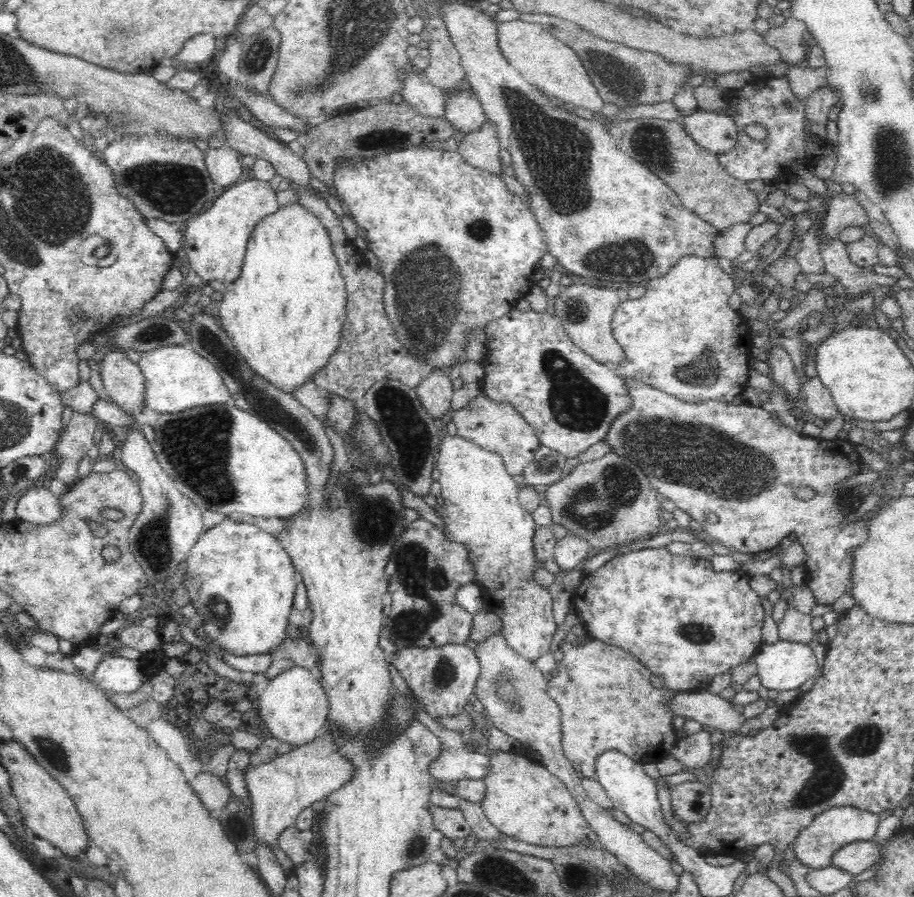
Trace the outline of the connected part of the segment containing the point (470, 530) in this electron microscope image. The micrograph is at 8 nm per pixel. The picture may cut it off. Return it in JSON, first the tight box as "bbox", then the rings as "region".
{"bbox":[434,431,557,661],"region":[[[445,431],[441,435],[435,466],[440,471],[438,482],[442,486],[442,493],[439,497],[440,505],[434,510],[437,510],[444,521],[443,533],[448,541],[468,549],[470,563],[475,570],[474,583],[482,589],[484,608],[502,620],[501,634],[506,642],[524,658],[535,661],[550,650],[557,625],[553,616],[554,599],[550,590],[534,581],[534,572],[543,567],[535,558],[533,538],[537,525],[532,514],[519,504],[519,484],[516,484],[506,470],[499,454],[483,450],[467,438],[457,434],[451,436]]]}

